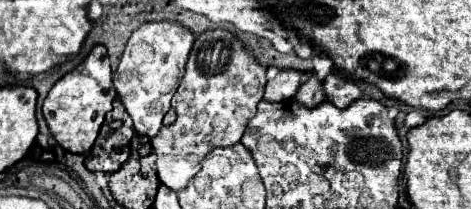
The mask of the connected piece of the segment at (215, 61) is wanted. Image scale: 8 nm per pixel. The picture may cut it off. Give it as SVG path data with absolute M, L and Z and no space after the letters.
M212 29L198 35L186 63L186 73L172 97L176 121L162 127L152 139L160 181L178 193L200 171L204 157L212 149L236 145L248 121L256 115L264 87L266 67L244 49L244 43L232 31Z

